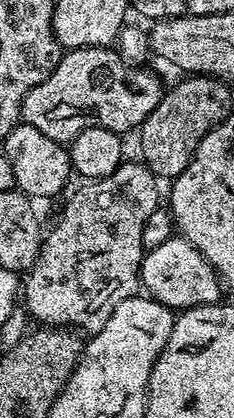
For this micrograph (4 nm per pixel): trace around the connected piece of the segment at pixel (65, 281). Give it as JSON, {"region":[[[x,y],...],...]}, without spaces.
{"region":[[[130,160],[123,161],[121,166],[116,168],[116,172],[112,172],[112,176],[100,178],[97,180],[87,181],[82,187],[71,196],[66,202],[66,207],[62,210],[62,215],[58,218],[58,223],[43,237],[42,250],[38,254],[36,264],[25,275],[24,278],[24,294],[26,290],[26,310],[35,318],[35,323],[41,324],[46,328],[79,328],[83,326],[87,330],[87,335],[93,336],[98,333],[100,328],[104,328],[104,324],[108,320],[108,316],[112,316],[112,312],[116,308],[116,304],[120,304],[124,300],[135,297],[140,290],[140,271],[142,269],[142,256],[144,247],[142,244],[142,233],[144,232],[144,224],[148,220],[148,216],[152,211],[159,209],[158,202],[158,186],[154,174],[141,161]]]}

